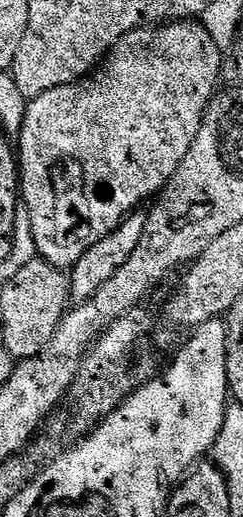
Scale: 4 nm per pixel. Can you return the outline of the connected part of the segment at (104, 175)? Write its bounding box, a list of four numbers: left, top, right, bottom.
[18,21,222,269]

